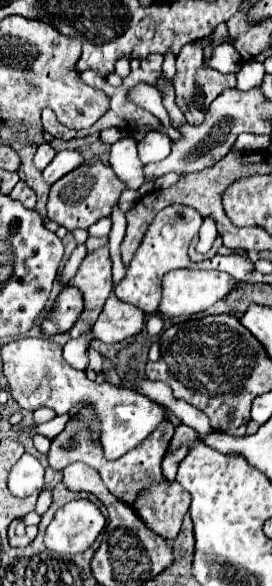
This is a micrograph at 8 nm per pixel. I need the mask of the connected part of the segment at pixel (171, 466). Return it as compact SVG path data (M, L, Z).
M179 449L175 453L169 453L165 459L163 459L163 475L167 481L173 481L175 479L175 473L177 473L177 461L181 461L181 457L185 457L185 449Z

